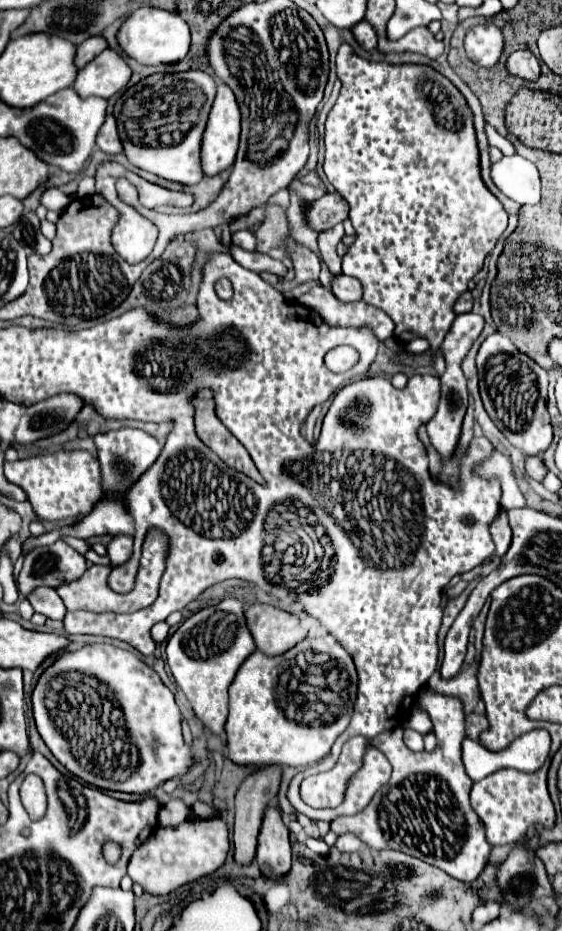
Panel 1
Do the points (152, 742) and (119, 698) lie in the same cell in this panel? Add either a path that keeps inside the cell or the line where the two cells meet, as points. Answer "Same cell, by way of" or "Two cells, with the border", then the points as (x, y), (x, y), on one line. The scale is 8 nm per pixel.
Same cell, by way of (128, 710)

